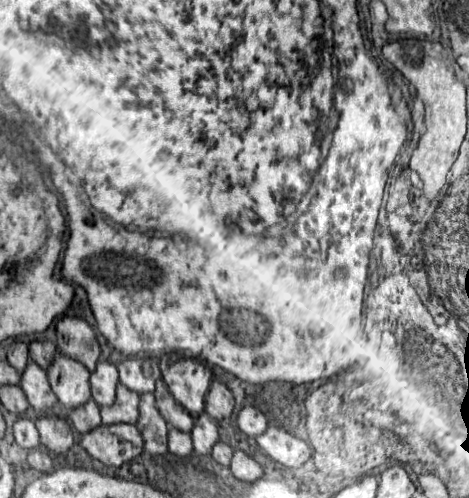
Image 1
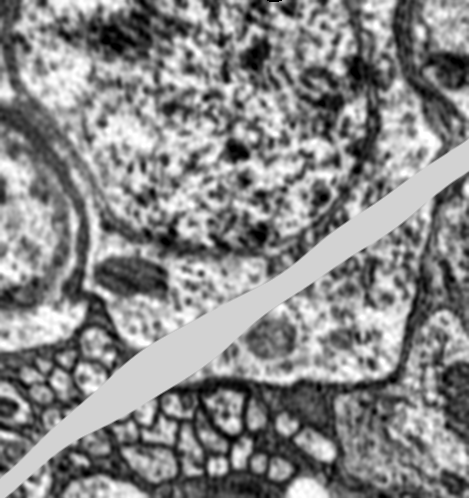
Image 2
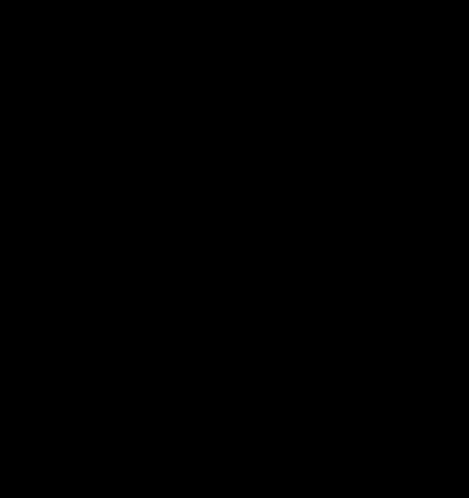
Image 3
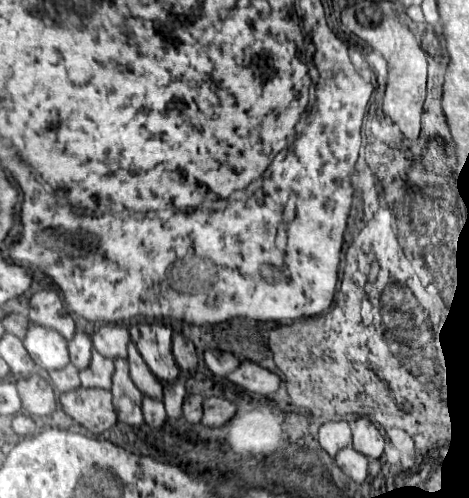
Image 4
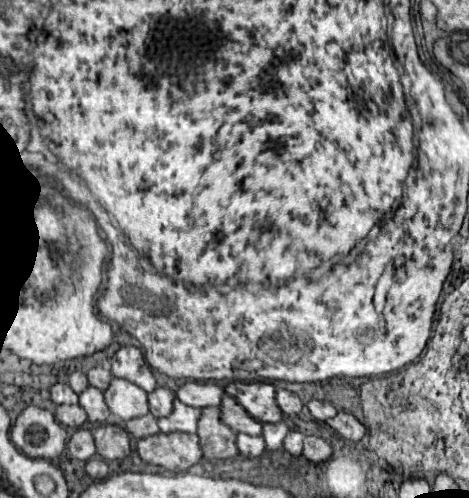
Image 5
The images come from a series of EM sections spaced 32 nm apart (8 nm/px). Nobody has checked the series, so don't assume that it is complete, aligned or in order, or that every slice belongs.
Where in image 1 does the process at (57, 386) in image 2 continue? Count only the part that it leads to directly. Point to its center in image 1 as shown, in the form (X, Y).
(35, 382)

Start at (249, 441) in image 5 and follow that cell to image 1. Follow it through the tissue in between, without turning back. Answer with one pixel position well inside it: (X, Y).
(181, 445)

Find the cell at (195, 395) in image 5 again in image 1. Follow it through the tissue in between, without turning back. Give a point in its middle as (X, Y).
(141, 375)

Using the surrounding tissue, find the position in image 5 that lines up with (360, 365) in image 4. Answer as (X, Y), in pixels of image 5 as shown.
(444, 413)

